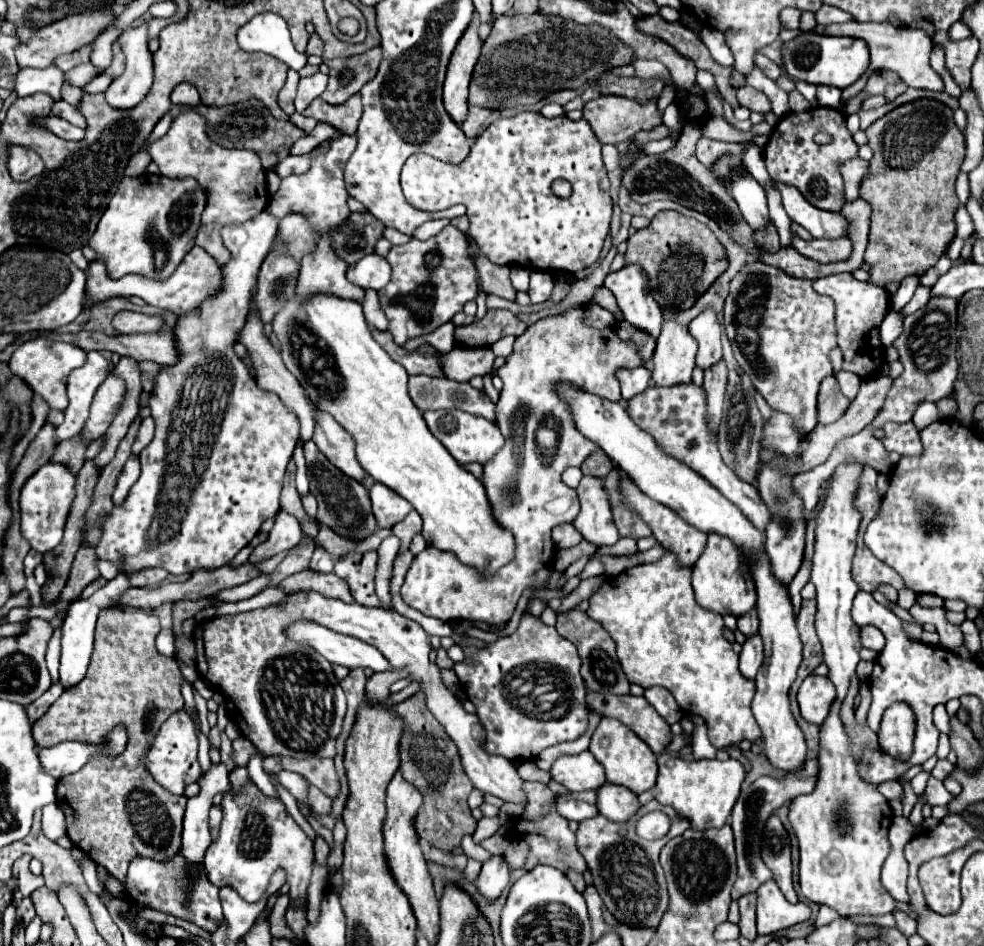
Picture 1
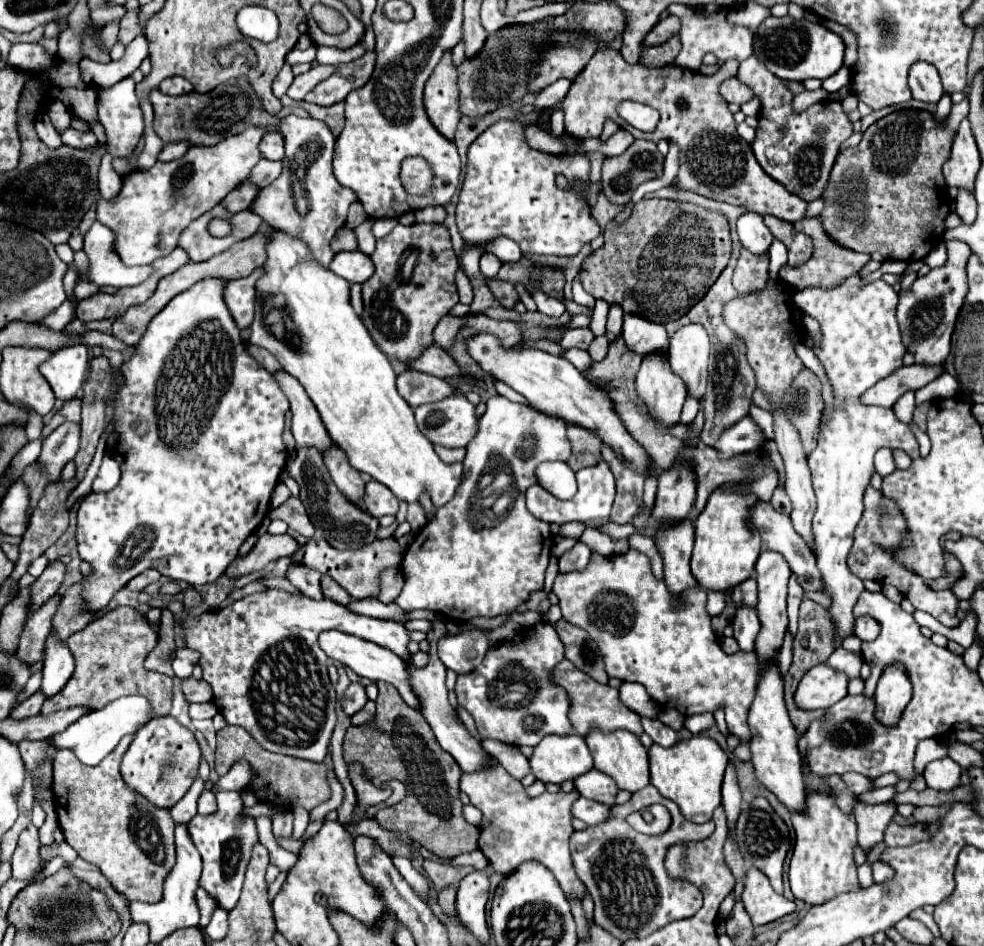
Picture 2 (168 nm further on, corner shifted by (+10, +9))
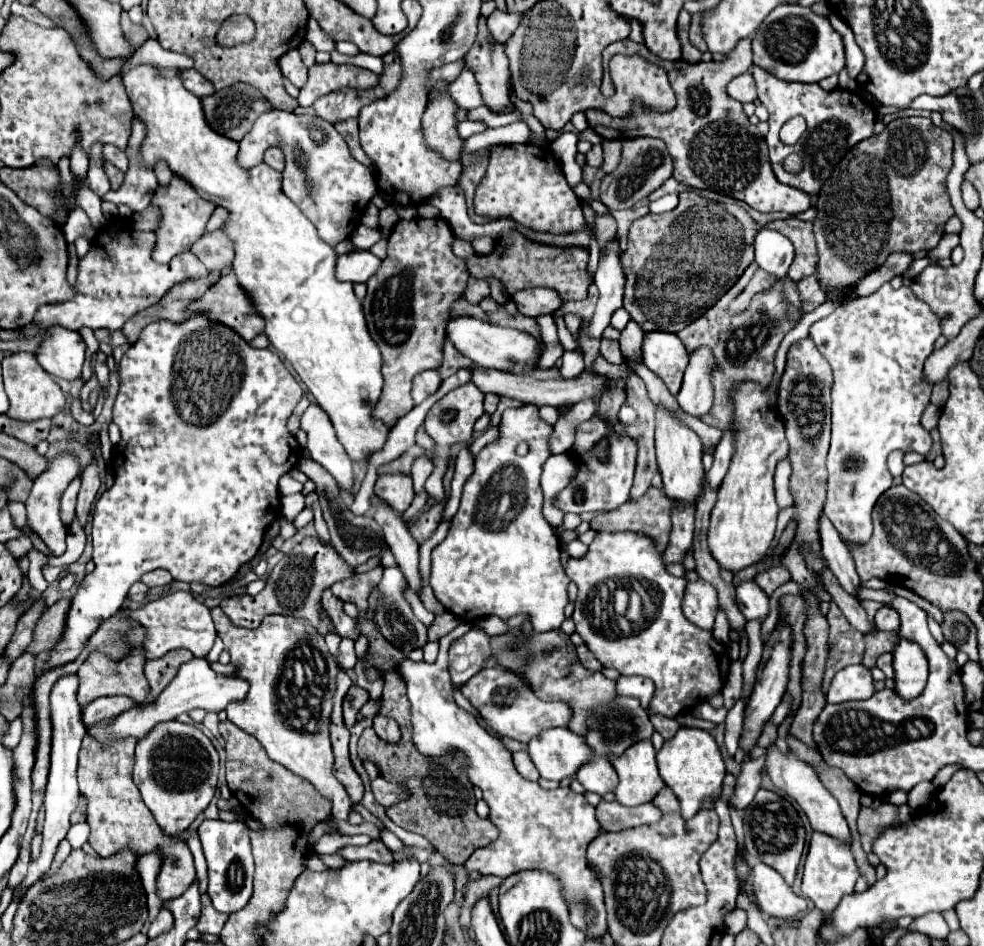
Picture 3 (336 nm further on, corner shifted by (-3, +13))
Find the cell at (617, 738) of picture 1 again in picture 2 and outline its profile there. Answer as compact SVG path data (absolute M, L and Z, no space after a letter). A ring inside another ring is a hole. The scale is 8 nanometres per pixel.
M592 729L586 737L586 743L588 743L588 749L594 757L594 769L610 775L616 781L618 789L624 789L628 793L636 793L650 783L648 753L634 733L628 733L628 731L600 733L598 729Z

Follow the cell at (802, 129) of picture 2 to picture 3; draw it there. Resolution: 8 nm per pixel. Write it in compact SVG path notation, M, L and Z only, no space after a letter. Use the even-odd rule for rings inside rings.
M753 65L749 71L757 83L759 101L769 111L769 121L767 121L769 133L765 135L765 141L769 145L769 159L771 159L773 173L777 175L777 179L781 183L801 189L809 195L817 195L821 191L823 183L831 177L837 163L843 159L845 151L855 147L861 139L867 139L873 135L873 125L877 119L875 107L853 91L845 91L845 89L823 91L817 83L783 81L757 65ZM797 115L803 115L807 119L807 131L803 133L801 141L797 141L795 145L785 145L779 139L779 129L785 121L789 121L791 117L797 117ZM793 153L803 159L803 169L797 173L789 173L783 167L785 157L789 157Z

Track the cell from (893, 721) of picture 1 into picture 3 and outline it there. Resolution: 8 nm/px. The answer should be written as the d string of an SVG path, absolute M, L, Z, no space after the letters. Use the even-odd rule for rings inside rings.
M901 641L893 651L895 691L901 699L915 699L927 683L927 661L921 647L911 641Z

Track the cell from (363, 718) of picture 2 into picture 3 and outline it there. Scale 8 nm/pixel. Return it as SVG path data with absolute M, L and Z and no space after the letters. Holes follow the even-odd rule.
M375 715L373 719L373 729L375 733L387 741L387 743L397 743L397 739L401 739L401 729L397 725L395 719L391 717L385 717L385 715Z

